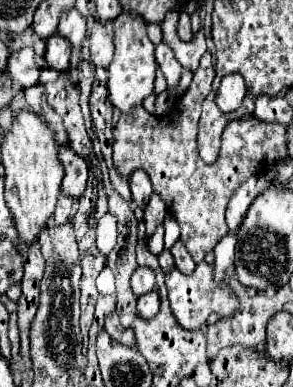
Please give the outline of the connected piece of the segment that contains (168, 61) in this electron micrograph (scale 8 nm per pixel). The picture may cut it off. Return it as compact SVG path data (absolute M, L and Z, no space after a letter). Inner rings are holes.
M160 43L160 45L156 47L156 63L160 65L162 73L166 75L168 87L170 87L170 89L176 89L176 87L178 87L178 81L180 81L182 67L180 67L180 63L176 61L174 51L172 51L172 47L170 47L170 45Z

